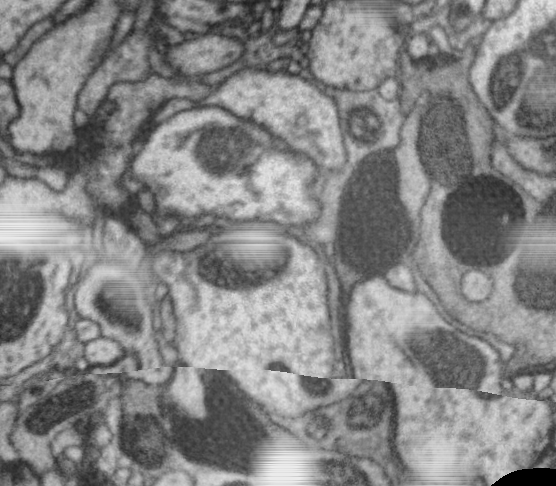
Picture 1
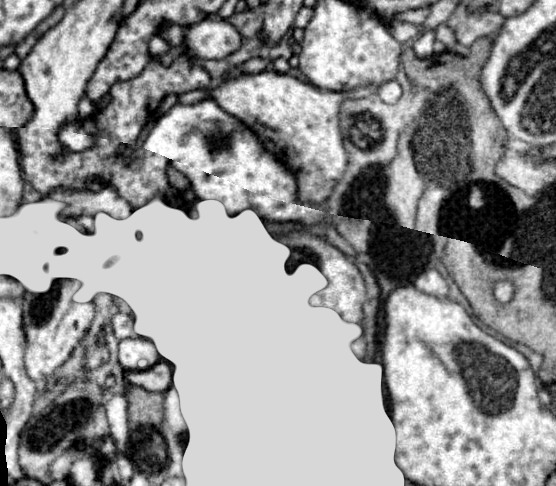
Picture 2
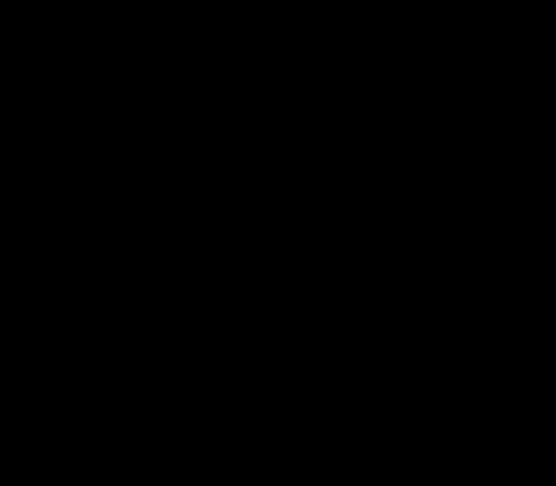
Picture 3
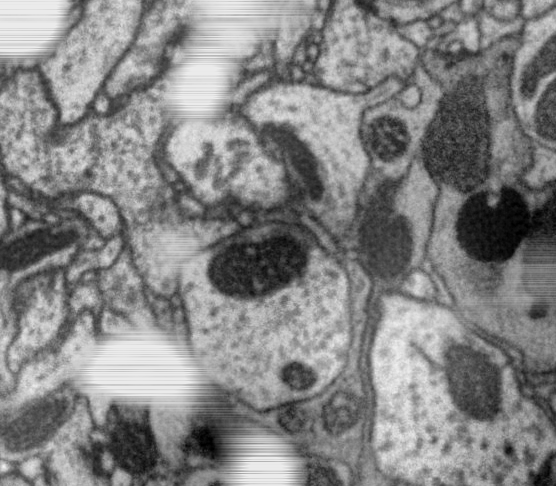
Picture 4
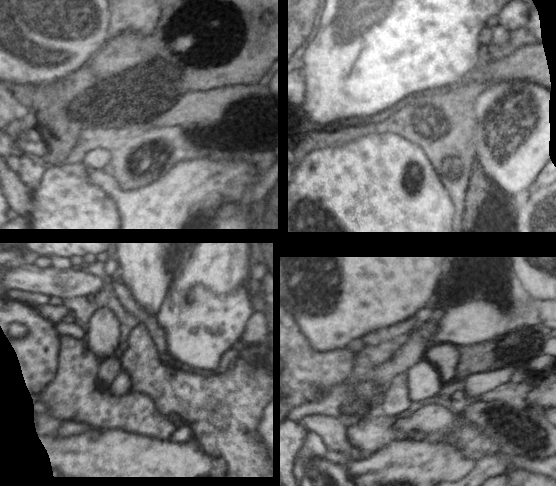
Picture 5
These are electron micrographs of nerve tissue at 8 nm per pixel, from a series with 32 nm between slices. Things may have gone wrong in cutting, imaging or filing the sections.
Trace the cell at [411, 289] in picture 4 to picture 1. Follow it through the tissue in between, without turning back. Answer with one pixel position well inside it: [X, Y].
[400, 277]

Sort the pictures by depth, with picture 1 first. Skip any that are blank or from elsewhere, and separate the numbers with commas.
1, 2, 5, 4

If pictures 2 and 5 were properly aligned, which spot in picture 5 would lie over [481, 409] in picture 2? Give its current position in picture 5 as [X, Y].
[390, 5]

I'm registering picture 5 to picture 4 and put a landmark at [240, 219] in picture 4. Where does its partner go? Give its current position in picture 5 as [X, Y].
[258, 273]

